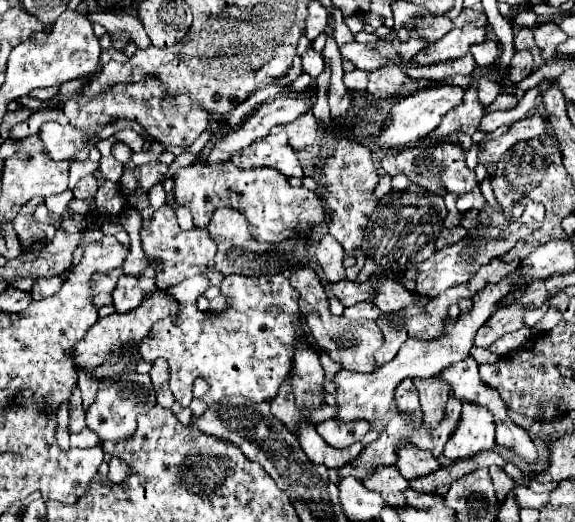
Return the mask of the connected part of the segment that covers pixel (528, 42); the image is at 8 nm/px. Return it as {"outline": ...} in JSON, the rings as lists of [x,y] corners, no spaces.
{"outline":[[[521,28],[514,34],[514,48],[516,51],[528,50],[532,54],[537,67],[548,63],[541,58],[539,48],[535,46],[533,31],[529,28]]]}

